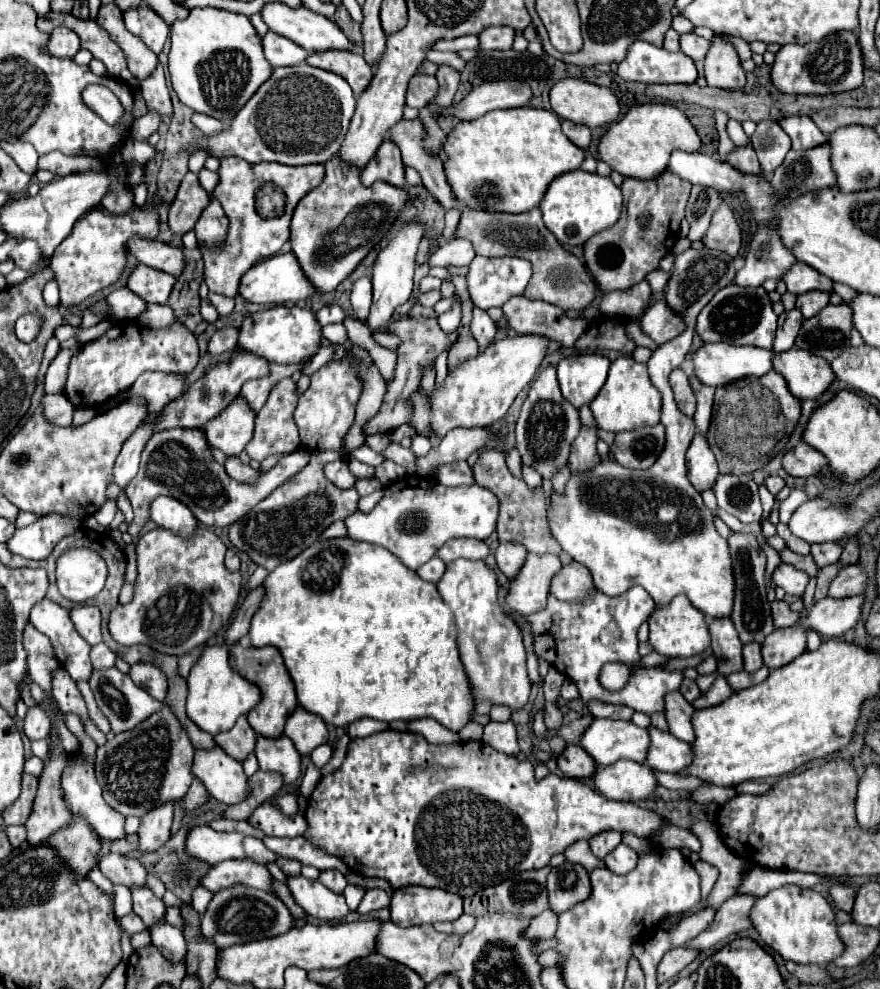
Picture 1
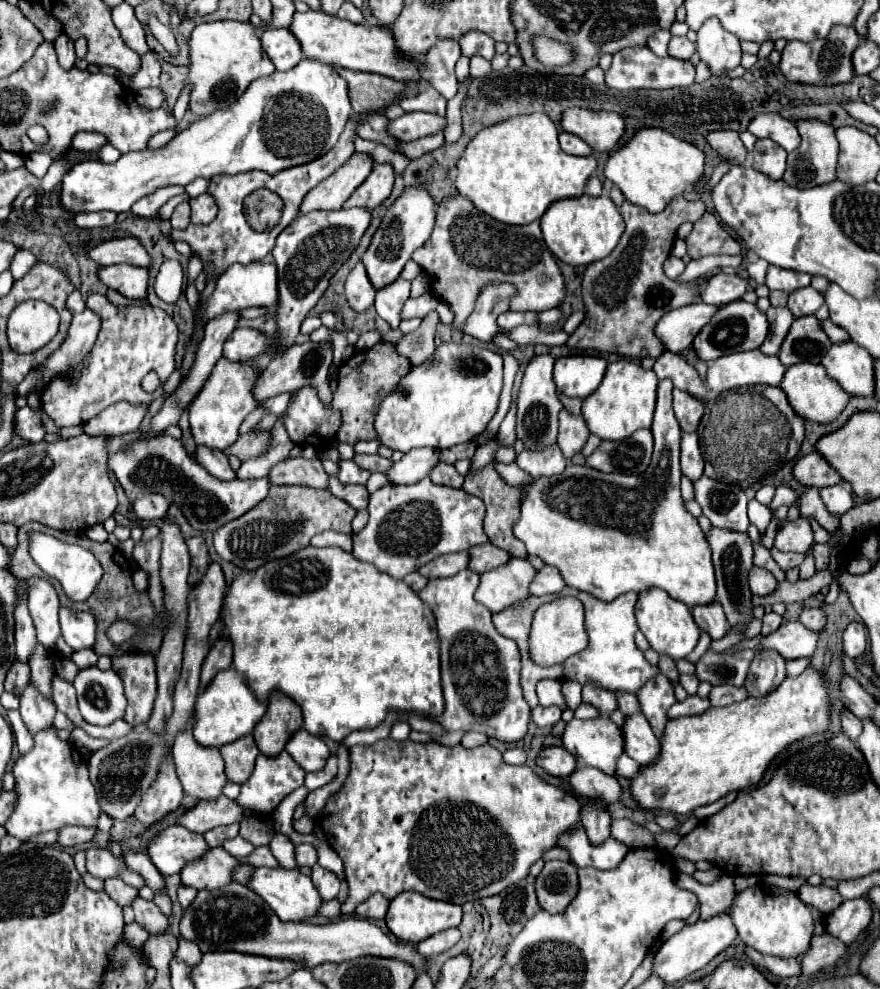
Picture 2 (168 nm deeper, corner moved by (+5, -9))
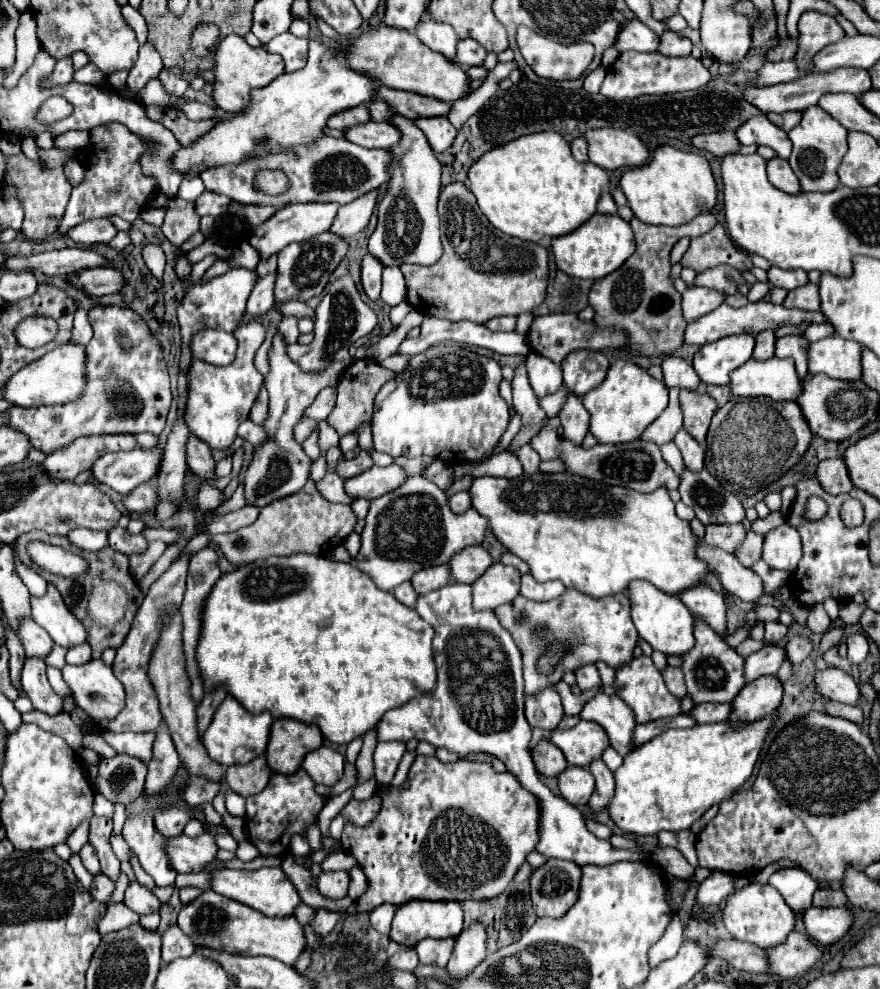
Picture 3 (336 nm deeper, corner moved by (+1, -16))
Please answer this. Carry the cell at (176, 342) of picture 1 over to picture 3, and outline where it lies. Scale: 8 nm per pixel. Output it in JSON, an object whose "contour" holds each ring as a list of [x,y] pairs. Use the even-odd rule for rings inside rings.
{"contour":[[[97,304],[89,310],[89,322],[93,326],[93,338],[87,344],[89,348],[89,384],[85,390],[85,396],[81,400],[75,400],[73,404],[61,404],[61,406],[33,406],[23,408],[15,406],[7,412],[11,414],[9,426],[19,428],[25,432],[31,440],[31,446],[43,450],[45,454],[63,448],[65,444],[71,444],[79,436],[89,434],[113,434],[113,432],[153,432],[161,434],[165,428],[165,418],[171,406],[171,386],[169,386],[169,370],[163,360],[163,344],[159,338],[151,332],[149,324],[131,308],[121,308],[115,304]]]}

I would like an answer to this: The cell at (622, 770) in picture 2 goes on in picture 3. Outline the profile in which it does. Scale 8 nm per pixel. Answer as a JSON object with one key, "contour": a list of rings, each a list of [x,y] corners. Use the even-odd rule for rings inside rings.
{"contour":[[[607,748],[607,750],[605,750],[605,758],[603,758],[603,762],[607,764],[607,768],[609,768],[611,772],[615,772],[615,770],[623,764],[623,758],[621,758],[613,748]]]}

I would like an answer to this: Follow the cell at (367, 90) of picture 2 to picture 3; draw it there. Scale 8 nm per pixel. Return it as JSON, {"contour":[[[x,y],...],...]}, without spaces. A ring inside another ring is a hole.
{"contour":[[[379,86],[375,90],[375,100],[387,102],[393,110],[397,110],[403,118],[409,118],[409,120],[421,118],[421,116],[447,116],[451,108],[449,102],[441,102],[413,92],[393,90],[387,86]]]}

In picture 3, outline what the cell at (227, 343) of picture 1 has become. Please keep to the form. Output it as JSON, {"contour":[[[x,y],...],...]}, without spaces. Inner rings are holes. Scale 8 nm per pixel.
{"contour":[[[269,274],[269,276],[257,280],[257,284],[247,300],[247,316],[261,318],[267,314],[267,310],[275,304],[273,286],[275,286],[275,274]]]}

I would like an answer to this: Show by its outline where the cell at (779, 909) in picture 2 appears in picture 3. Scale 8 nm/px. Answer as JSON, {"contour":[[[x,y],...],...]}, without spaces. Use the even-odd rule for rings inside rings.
{"contour":[[[751,882],[739,892],[733,892],[723,908],[723,922],[729,934],[741,942],[755,944],[763,950],[775,948],[787,940],[787,936],[795,930],[795,910],[787,906],[783,896],[769,884]]]}

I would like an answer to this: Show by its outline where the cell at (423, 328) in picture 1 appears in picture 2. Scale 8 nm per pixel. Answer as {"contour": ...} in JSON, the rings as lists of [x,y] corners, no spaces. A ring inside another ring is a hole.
{"contour":[[[377,343],[367,351],[357,351],[353,357],[349,357],[337,373],[337,389],[333,393],[333,409],[341,413],[341,429],[339,429],[339,441],[355,445],[361,439],[375,439],[375,411],[381,401],[381,389],[395,389],[399,381],[407,375],[411,363],[407,357],[399,355],[395,351],[393,343]]]}

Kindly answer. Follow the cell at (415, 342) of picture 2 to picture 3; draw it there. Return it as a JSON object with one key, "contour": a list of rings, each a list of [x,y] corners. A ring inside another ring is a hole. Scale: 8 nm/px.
{"contour":[[[393,354],[393,356],[389,356],[387,360],[383,360],[381,366],[387,368],[387,370],[393,370],[393,372],[401,372],[401,368],[405,368],[405,364],[409,364],[411,358],[413,358],[413,356],[407,358],[407,356],[401,356],[401,354],[399,354],[399,356]]]}

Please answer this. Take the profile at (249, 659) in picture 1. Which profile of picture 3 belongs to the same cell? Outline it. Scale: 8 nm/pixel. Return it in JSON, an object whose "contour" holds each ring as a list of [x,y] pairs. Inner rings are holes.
{"contour":[[[277,718],[271,726],[265,758],[273,772],[293,774],[299,770],[303,756],[321,744],[323,736],[317,726],[293,718]]]}

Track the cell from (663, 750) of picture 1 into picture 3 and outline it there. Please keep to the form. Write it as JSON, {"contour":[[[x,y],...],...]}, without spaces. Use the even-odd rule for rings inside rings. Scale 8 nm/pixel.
{"contour":[[[599,692],[583,706],[579,718],[601,724],[611,740],[611,746],[621,756],[627,756],[633,750],[633,734],[637,722],[633,710],[621,698]]]}

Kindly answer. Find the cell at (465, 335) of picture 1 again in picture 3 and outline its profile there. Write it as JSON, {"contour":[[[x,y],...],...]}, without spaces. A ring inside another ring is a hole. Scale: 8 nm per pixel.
{"contour":[[[449,184],[441,190],[439,196],[439,216],[441,216],[441,240],[443,240],[443,256],[439,262],[431,266],[417,264],[401,264],[401,272],[407,280],[407,300],[421,314],[441,314],[447,320],[473,320],[487,322],[495,316],[507,314],[525,314],[533,312],[545,302],[547,296],[547,280],[549,280],[549,254],[541,244],[517,240],[513,236],[505,236],[493,224],[489,224],[487,216],[477,208],[475,196],[471,190],[461,184]]]}

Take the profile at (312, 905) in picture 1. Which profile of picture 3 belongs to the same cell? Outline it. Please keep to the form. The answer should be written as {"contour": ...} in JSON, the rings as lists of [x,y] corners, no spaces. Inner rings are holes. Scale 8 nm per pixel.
{"contour":[[[259,868],[259,870],[219,870],[213,876],[213,890],[221,892],[233,900],[241,900],[243,904],[249,904],[263,914],[271,918],[287,918],[295,914],[295,908],[301,904],[301,898],[297,894],[297,888],[293,882],[285,876],[281,868]]]}

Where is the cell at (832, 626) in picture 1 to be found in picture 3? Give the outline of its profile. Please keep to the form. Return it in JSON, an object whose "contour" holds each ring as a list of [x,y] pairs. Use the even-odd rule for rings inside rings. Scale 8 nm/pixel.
{"contour":[[[765,644],[759,652],[745,658],[745,678],[747,682],[757,680],[759,676],[777,674],[783,662],[789,662],[789,656],[783,646],[777,644]]]}

